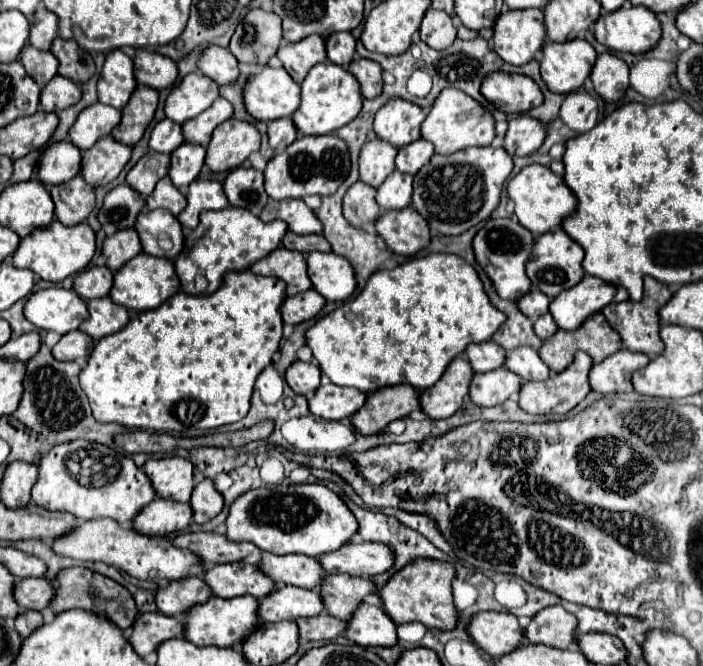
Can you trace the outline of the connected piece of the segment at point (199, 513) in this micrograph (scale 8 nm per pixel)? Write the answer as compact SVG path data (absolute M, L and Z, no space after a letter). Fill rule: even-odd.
M206 478L200 484L196 484L190 504L194 508L194 522L206 524L222 512L224 496L214 488L214 482L210 478Z

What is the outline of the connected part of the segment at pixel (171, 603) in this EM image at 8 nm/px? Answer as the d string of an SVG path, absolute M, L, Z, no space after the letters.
M186 578L178 582L170 582L166 590L156 592L156 604L158 610L170 616L184 616L190 608L204 604L214 594L210 588L206 588L206 582L202 578Z

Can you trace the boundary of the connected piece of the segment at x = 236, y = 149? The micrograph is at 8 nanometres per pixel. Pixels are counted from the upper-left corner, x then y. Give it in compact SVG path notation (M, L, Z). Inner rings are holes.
M230 118L214 130L206 148L206 164L212 172L228 172L238 168L252 152L260 148L258 130L242 120Z

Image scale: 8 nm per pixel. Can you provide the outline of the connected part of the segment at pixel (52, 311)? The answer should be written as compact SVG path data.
M52 286L38 290L28 298L24 316L36 328L66 334L76 330L86 318L86 302L74 290Z

